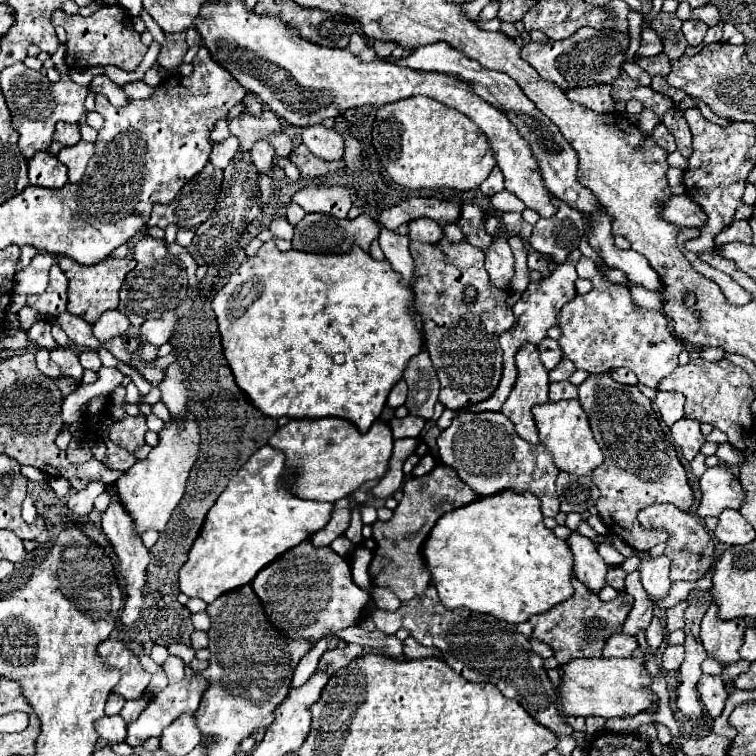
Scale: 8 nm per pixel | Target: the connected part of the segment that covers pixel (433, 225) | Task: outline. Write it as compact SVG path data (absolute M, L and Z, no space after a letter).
M417 218L417 222L409 222L409 238L417 242L439 242L443 238L443 230L437 222L429 222L427 218Z

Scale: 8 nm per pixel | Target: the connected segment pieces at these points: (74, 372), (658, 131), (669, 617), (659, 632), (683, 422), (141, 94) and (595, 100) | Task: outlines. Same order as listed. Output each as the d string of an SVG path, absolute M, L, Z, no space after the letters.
M69 348L51 350L51 360L61 366L61 370L65 372L65 376L75 378L75 380L83 378L83 366L79 362L79 356L73 350L69 350Z
M657 124L657 126L655 126L655 130L653 130L653 140L655 140L661 148L665 148L665 150L669 150L669 152L675 150L675 138L671 136L671 132L669 132L663 124Z
M681 600L677 606L665 610L665 628L667 628L667 632L673 632L673 630L685 626L685 616L683 616L685 608L687 608L687 600Z
M655 616L651 626L645 630L645 638L647 638L647 644L649 644L649 652L655 654L665 640L665 628L663 628L663 622L661 622L659 616Z
M681 418L677 424L671 426L673 440L681 448L685 460L693 460L699 454L699 448L705 444L705 436L701 434L701 424L697 420Z
M129 82L123 86L125 94L133 100L139 100L139 98L151 98L153 96L153 88L147 86L145 82Z
M597 84L597 86L587 86L587 88L573 88L573 90L567 92L567 98L571 102L577 102L577 104L581 104L581 106L593 110L593 112L599 112L599 114L615 112L609 84Z

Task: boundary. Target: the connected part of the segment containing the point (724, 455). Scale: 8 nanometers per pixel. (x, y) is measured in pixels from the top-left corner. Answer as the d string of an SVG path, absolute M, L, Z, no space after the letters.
M729 442L719 444L719 448L717 448L715 456L717 456L719 460L723 460L725 464L737 464L737 466L739 466L739 464L741 464L741 460L743 460L741 452L739 452L739 450L735 450Z

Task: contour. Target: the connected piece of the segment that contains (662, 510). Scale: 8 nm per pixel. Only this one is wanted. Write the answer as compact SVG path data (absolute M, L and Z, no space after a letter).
M653 504L639 512L639 522L645 528L663 528L669 532L665 554L671 560L671 580L699 580L703 578L709 568L713 566L715 558L715 544L709 538L709 532L701 526L699 518L695 518L691 512L681 512L673 504Z

